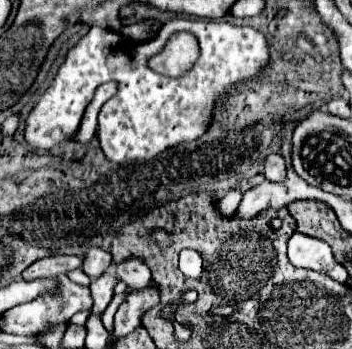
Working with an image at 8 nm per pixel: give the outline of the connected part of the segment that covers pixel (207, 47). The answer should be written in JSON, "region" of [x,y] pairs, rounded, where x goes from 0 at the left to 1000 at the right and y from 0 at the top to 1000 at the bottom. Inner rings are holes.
{"region":[[[486,52],[486,57],[474,57],[474,69],[457,74],[446,103],[418,115],[418,120],[378,120],[378,115],[361,120],[355,109],[332,109],[332,92],[287,86],[281,74],[259,74],[259,86],[190,149],[179,183],[168,189],[162,218],[151,223],[151,235],[139,241],[128,269],[111,281],[111,292],[88,309],[88,321],[71,344],[65,390],[71,390],[71,407],[99,430],[139,430],[179,401],[202,401],[207,384],[224,370],[239,318],[253,298],[253,281],[264,275],[276,246],[321,229],[321,235],[332,235],[332,269],[315,275],[287,304],[287,321],[281,321],[287,424],[321,470],[366,470],[366,464],[395,464],[395,458],[423,464],[423,458],[435,458],[435,447],[452,447],[452,441],[463,441],[463,436],[474,436],[509,413],[571,395],[594,372],[594,355],[605,355],[611,304],[628,287],[628,275],[651,269],[651,258],[662,246],[673,246],[696,229],[730,229],[736,218],[747,218],[764,178],[770,178],[764,166],[770,166],[764,160],[764,126],[759,126],[759,109],[747,103],[747,92],[736,92],[713,74],[662,74],[639,57]],[[514,86],[548,92],[565,115],[565,132],[571,132],[571,160],[554,178],[548,201],[537,201],[514,223],[474,223],[463,212],[435,206],[418,189],[423,166],[469,132],[474,109],[491,92],[514,92]]]}

